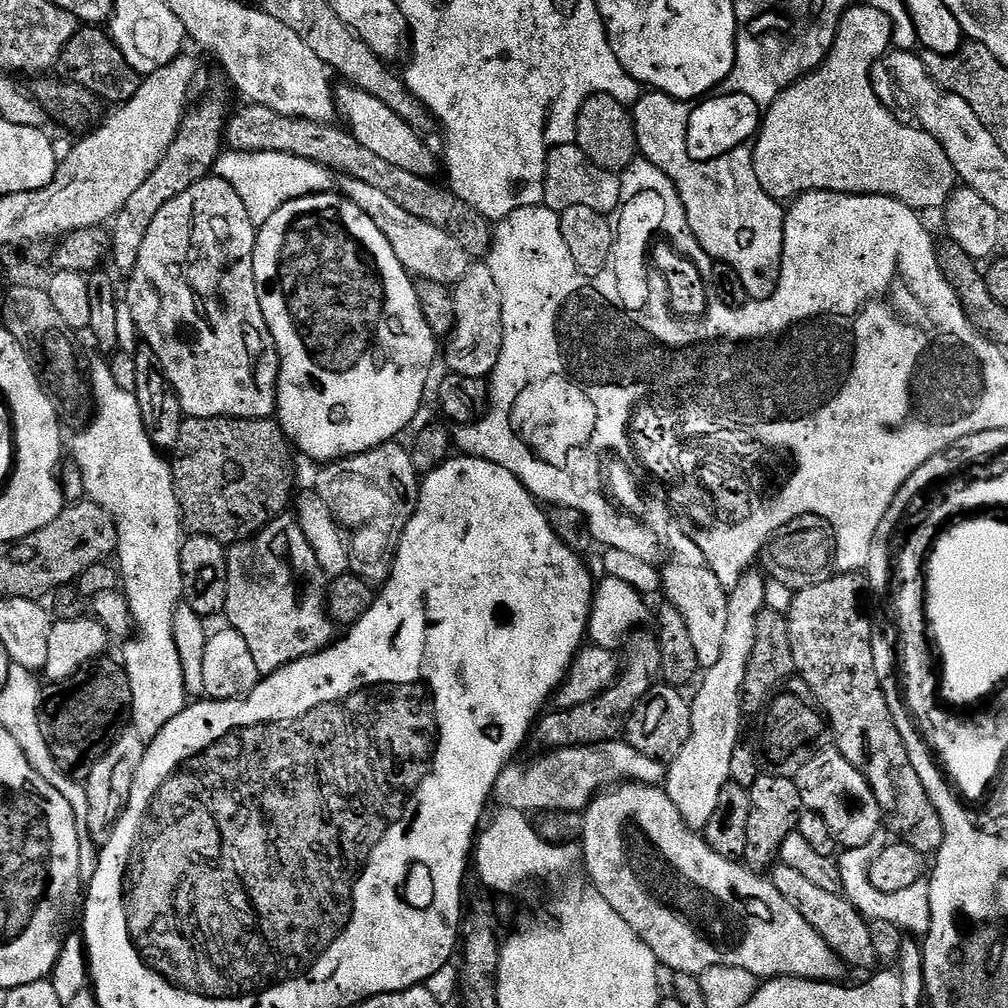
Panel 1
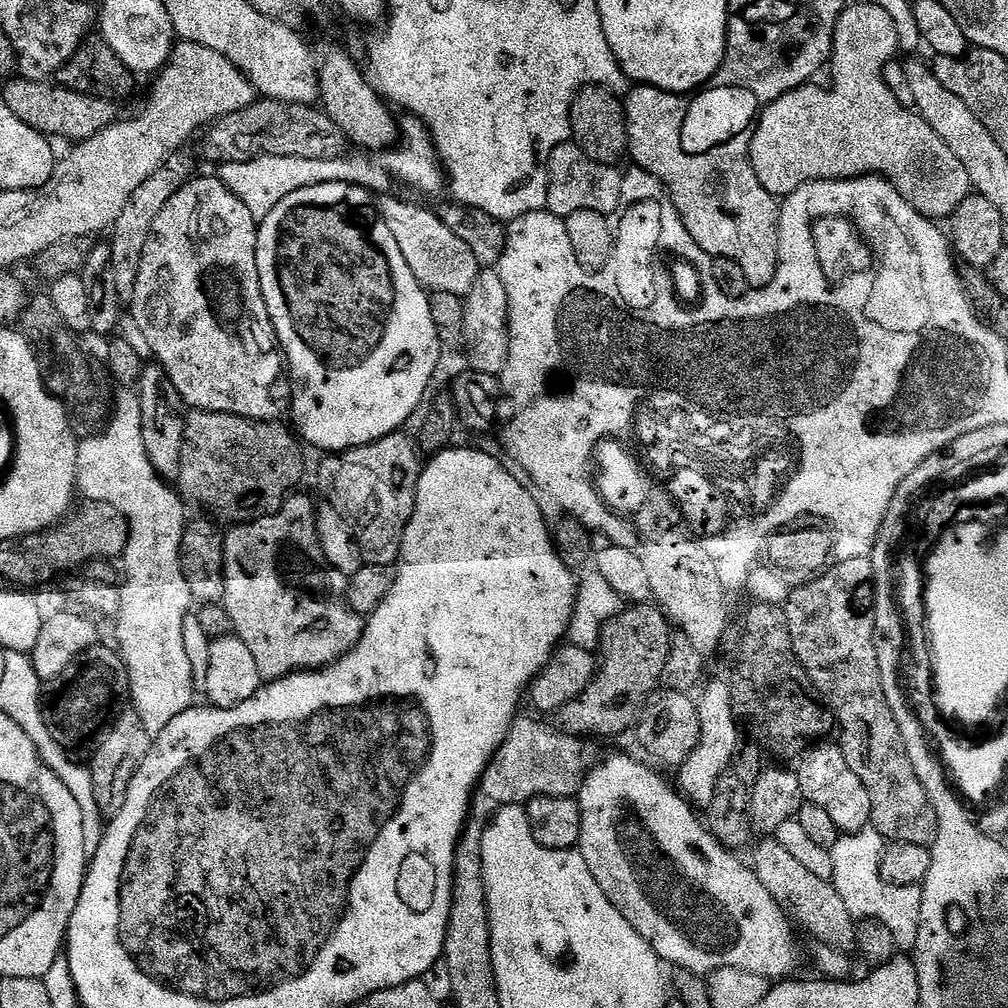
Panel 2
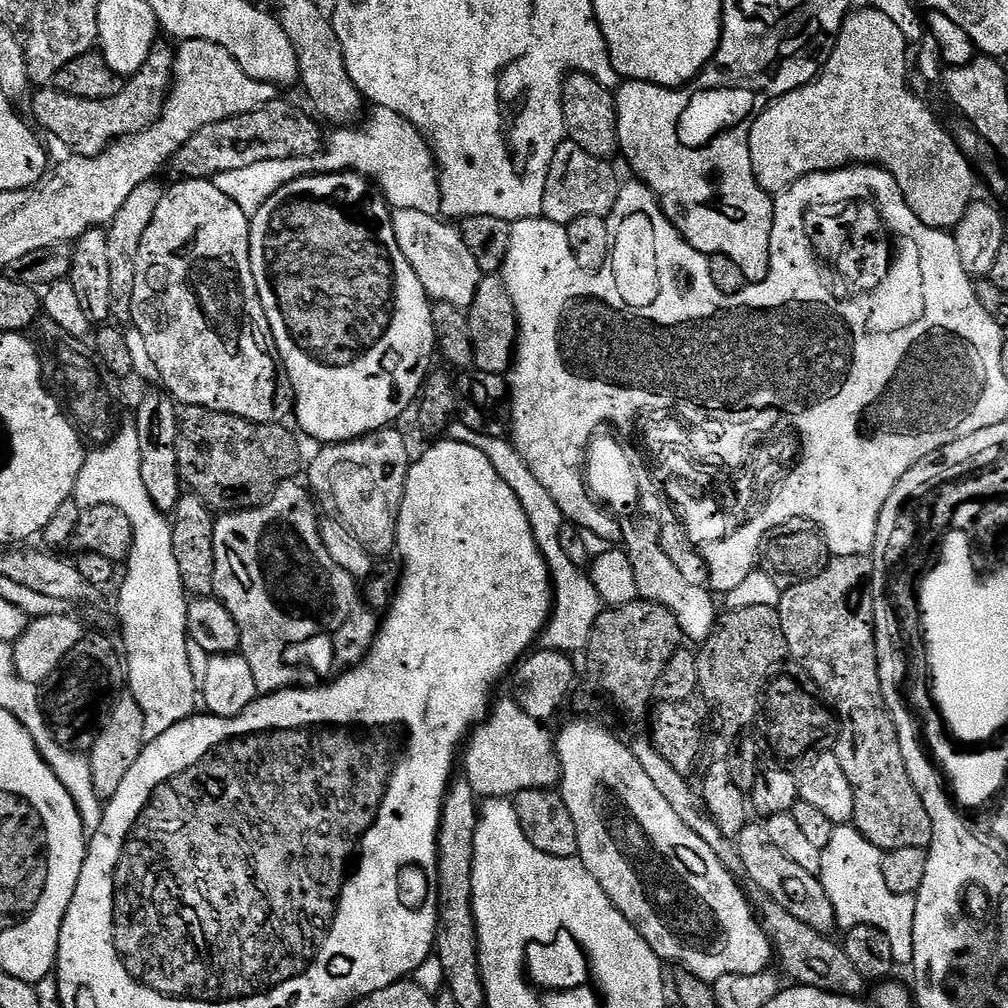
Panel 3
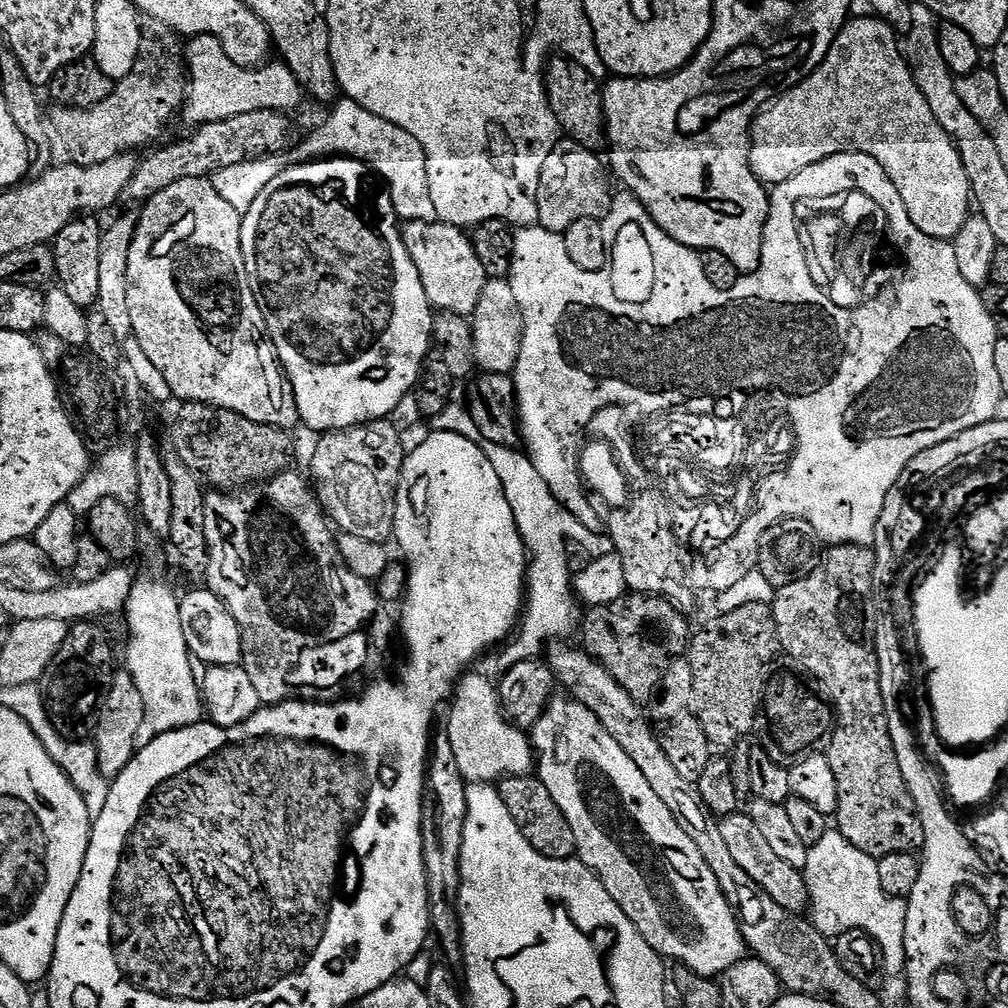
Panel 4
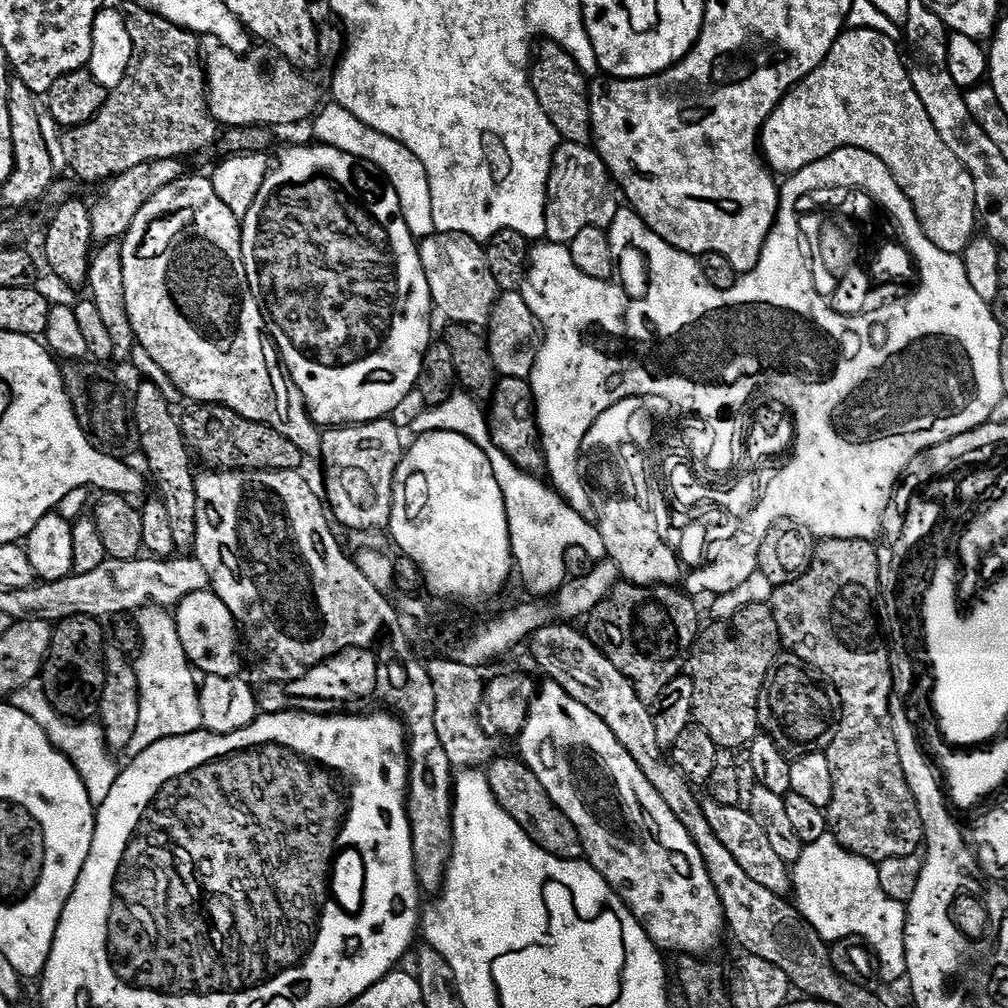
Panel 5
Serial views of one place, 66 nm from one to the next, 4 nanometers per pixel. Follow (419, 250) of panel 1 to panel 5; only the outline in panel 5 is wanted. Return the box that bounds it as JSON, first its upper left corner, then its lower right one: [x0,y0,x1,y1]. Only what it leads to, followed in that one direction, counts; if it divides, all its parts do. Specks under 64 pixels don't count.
[418,232,501,330]

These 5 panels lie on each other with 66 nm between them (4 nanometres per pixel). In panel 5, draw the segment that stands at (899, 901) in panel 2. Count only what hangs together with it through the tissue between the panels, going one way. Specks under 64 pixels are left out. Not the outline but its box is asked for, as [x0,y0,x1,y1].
[792,832,908,982]

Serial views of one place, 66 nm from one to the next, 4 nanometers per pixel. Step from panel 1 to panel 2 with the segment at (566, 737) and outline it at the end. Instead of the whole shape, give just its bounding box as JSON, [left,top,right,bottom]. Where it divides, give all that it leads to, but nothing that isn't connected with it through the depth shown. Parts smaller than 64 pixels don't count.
[550,602,674,738]

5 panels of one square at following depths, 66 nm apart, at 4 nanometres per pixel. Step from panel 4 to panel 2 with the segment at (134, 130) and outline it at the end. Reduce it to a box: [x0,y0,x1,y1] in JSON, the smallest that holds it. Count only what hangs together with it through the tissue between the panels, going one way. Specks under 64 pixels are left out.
[2,78,118,142]

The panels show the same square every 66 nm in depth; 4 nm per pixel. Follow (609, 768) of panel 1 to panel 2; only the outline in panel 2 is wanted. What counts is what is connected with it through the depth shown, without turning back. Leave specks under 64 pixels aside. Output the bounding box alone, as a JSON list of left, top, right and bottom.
[482,718,582,806]

